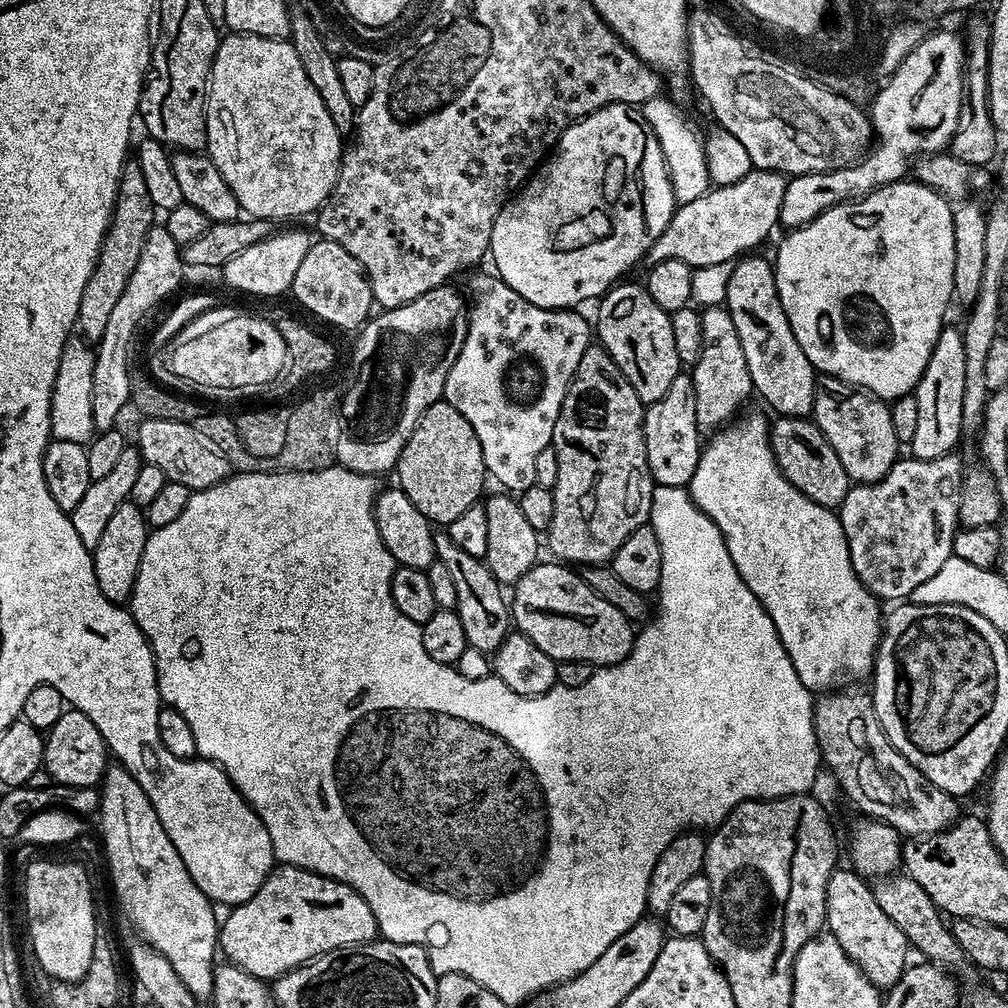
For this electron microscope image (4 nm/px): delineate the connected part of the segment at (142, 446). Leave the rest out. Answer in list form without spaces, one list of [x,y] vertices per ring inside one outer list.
[[[144,418],[139,421],[140,429],[136,432],[135,447],[140,450],[140,459],[150,466],[158,466],[162,474],[166,474],[168,481],[173,480],[182,486],[193,490],[209,488],[215,484],[221,484],[230,475],[228,459],[210,441],[202,438],[198,430],[194,430],[191,422],[183,424],[173,420]]]

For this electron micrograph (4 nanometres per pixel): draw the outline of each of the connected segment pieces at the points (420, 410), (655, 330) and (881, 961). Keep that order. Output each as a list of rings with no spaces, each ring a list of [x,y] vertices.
[[[441,286],[430,290],[426,294],[422,294],[418,298],[414,298],[414,302],[406,302],[397,308],[389,308],[380,316],[373,316],[359,329],[360,337],[356,340],[356,349],[352,352],[352,360],[357,364],[356,381],[349,386],[348,392],[343,393],[342,399],[338,405],[338,424],[340,420],[340,433],[334,436],[334,460],[341,468],[349,468],[355,472],[361,472],[367,476],[379,477],[380,472],[391,473],[395,469],[398,458],[402,454],[402,450],[406,446],[406,442],[410,438],[410,434],[414,430],[414,426],[418,426],[418,422],[422,418],[422,414],[426,414],[426,410],[434,403],[435,400],[441,399],[444,395],[444,387],[446,386],[446,374],[450,374],[450,366],[454,366],[454,362],[458,358],[458,354],[462,350],[462,342],[466,342],[466,330],[468,329],[468,313],[470,311],[469,301],[464,301],[458,293],[452,289],[452,286]]]
[[[620,282],[599,297],[600,309],[596,312],[594,332],[600,335],[599,347],[605,348],[614,358],[618,370],[634,386],[641,404],[647,406],[658,402],[674,378],[681,375],[682,365],[678,350],[674,350],[674,330],[669,313],[661,310],[650,298],[647,287],[640,284]]]
[[[848,866],[837,867],[826,886],[827,931],[836,939],[838,946],[862,970],[862,974],[877,990],[887,990],[902,978],[904,969],[909,967],[908,952],[910,945],[906,934],[890,922],[889,916],[878,906],[874,898],[872,884],[859,872]]]

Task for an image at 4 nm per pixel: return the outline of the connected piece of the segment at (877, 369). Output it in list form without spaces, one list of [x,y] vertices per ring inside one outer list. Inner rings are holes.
[[[912,178],[897,180],[894,184],[887,184],[881,188],[875,188],[868,196],[863,196],[860,200],[850,200],[847,204],[839,204],[830,210],[826,210],[822,214],[818,214],[818,218],[814,218],[809,224],[803,224],[800,228],[793,228],[787,233],[788,237],[780,244],[780,249],[774,255],[774,271],[776,274],[776,285],[778,286],[778,298],[782,298],[782,310],[786,310],[786,318],[790,318],[790,326],[794,330],[794,338],[798,338],[798,346],[802,346],[802,350],[806,350],[806,358],[810,358],[810,362],[816,367],[817,373],[833,376],[842,382],[852,384],[854,387],[865,392],[870,392],[874,396],[879,396],[885,402],[896,400],[900,396],[909,395],[915,389],[916,384],[922,378],[922,374],[926,370],[926,362],[930,360],[930,354],[934,350],[934,342],[938,342],[938,334],[940,329],[945,327],[946,320],[944,315],[948,312],[948,303],[953,303],[952,287],[954,286],[954,222],[952,221],[953,205],[949,203],[945,197],[939,192],[935,192],[933,188],[928,188],[924,184],[917,182]]]

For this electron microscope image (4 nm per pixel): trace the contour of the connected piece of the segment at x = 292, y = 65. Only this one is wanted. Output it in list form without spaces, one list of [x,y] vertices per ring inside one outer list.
[[[225,35],[212,63],[204,117],[208,131],[207,155],[211,156],[218,174],[226,178],[226,186],[234,190],[234,198],[238,198],[241,209],[251,219],[279,222],[295,216],[311,217],[324,207],[340,173],[342,133],[334,126],[334,118],[330,118],[326,106],[322,106],[314,82],[306,78],[306,70],[287,39]]]

